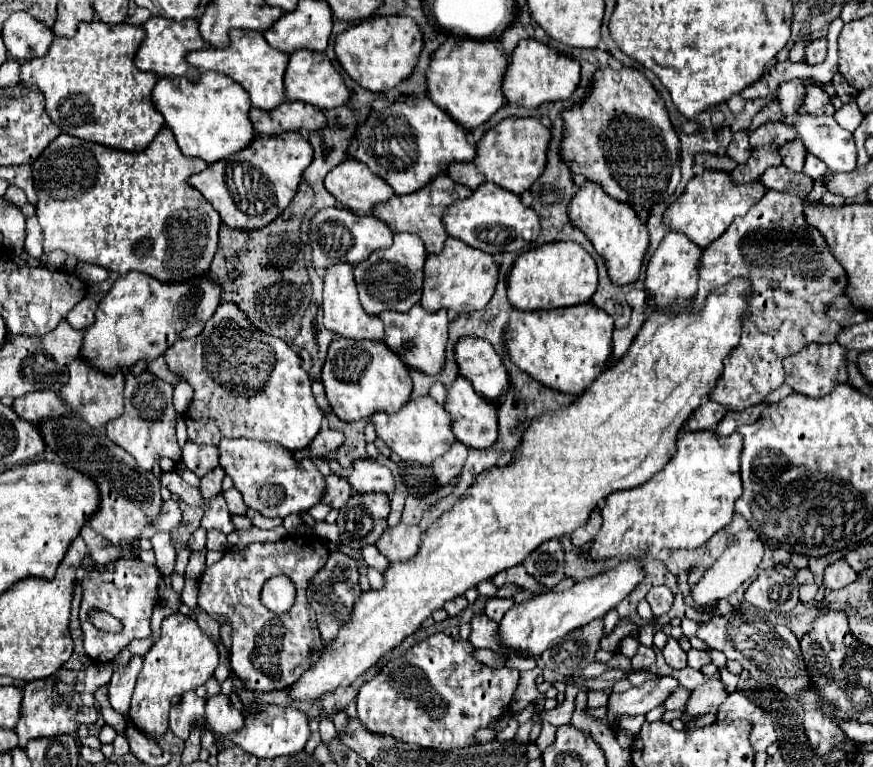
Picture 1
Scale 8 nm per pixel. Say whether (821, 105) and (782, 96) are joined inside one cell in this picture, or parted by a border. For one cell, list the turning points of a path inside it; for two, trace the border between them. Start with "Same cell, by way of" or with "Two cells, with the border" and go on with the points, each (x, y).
Two cells, with the border (801, 113), (803, 103), (806, 100), (806, 96), (809, 94), (809, 89), (806, 88), (807, 83)

